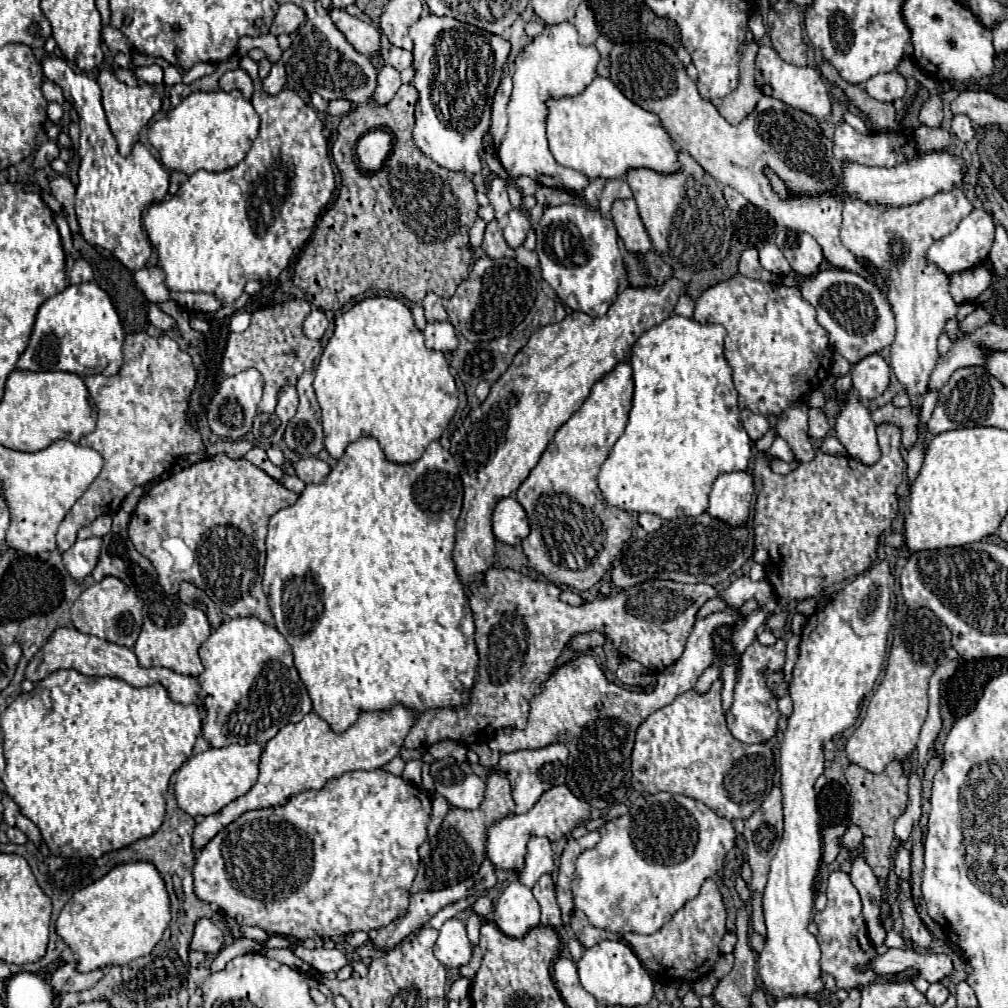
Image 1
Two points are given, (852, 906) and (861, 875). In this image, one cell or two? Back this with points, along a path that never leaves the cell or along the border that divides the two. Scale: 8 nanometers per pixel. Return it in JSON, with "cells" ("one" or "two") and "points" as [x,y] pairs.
{"cells":"two","points":[[850,874],[850,879],[854,887],[858,889],[862,900],[868,937],[875,948]]}

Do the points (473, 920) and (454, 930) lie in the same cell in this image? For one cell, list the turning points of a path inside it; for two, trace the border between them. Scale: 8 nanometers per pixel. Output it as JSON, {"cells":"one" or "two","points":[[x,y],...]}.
{"cells":"two","points":[[465,922],[469,940],[471,941],[471,944],[474,947]]}

